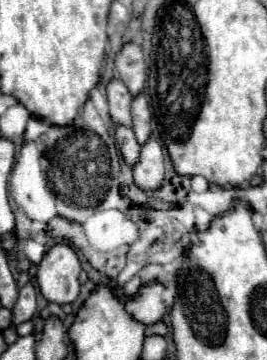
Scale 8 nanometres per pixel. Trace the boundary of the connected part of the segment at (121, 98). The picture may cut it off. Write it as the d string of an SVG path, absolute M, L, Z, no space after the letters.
M111 79L107 85L107 101L109 101L109 115L113 123L121 123L131 127L131 93L121 79Z

